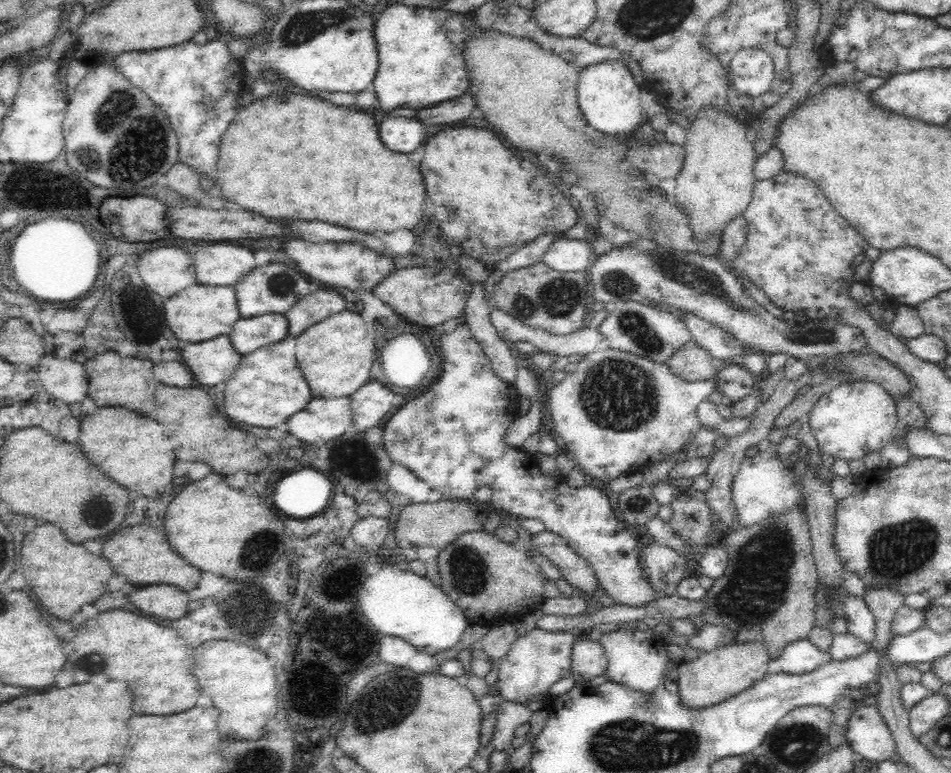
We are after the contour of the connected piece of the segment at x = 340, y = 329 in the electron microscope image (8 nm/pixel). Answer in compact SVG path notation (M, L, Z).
M342 310L310 325L295 336L298 364L316 398L349 397L370 378L370 368L376 358L374 324L366 324L357 312Z

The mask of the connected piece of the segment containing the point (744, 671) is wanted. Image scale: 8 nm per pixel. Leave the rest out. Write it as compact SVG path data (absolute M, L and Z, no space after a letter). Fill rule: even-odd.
M758 641L726 643L711 651L700 653L692 661L683 661L678 671L678 696L682 705L706 708L718 704L752 686L768 672L770 655L766 645Z

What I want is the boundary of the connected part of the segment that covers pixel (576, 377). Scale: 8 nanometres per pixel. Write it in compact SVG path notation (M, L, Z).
M601 347L582 356L576 369L550 388L548 406L553 426L551 431L562 436L566 451L582 473L610 483L630 472L643 471L670 454L676 454L701 429L697 406L716 391L715 377L688 382L674 374L666 363L656 363L638 355Z

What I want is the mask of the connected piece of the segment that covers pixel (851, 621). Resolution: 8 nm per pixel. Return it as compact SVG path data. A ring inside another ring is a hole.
M846 591L843 611L847 618L847 631L871 644L875 635L875 618L865 600Z

